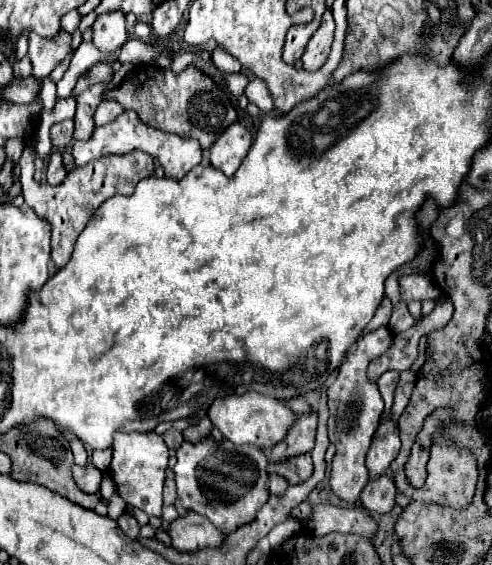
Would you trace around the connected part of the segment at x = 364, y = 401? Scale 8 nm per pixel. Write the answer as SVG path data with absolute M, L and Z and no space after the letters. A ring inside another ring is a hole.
M377 328L365 336L361 336L355 346L347 352L345 362L341 364L335 382L331 384L329 394L329 440L337 448L333 464L331 464L331 490L343 502L357 502L361 490L367 484L367 468L365 468L365 454L371 444L371 438L379 426L379 416L383 410L383 400L379 400L377 384L369 382L367 378L367 364L381 356L391 344L391 334L387 328Z

